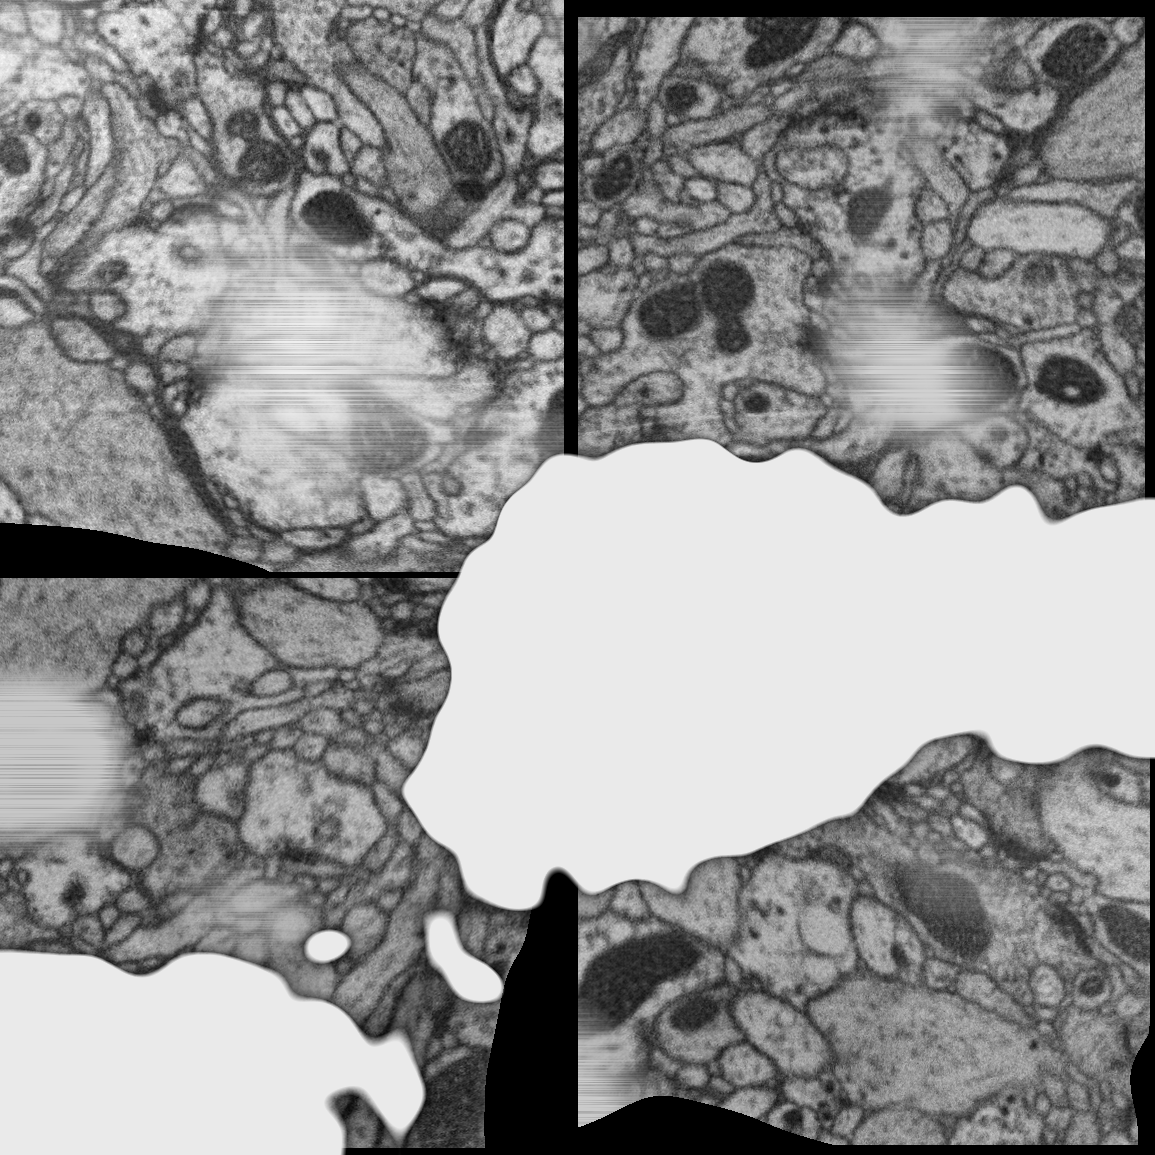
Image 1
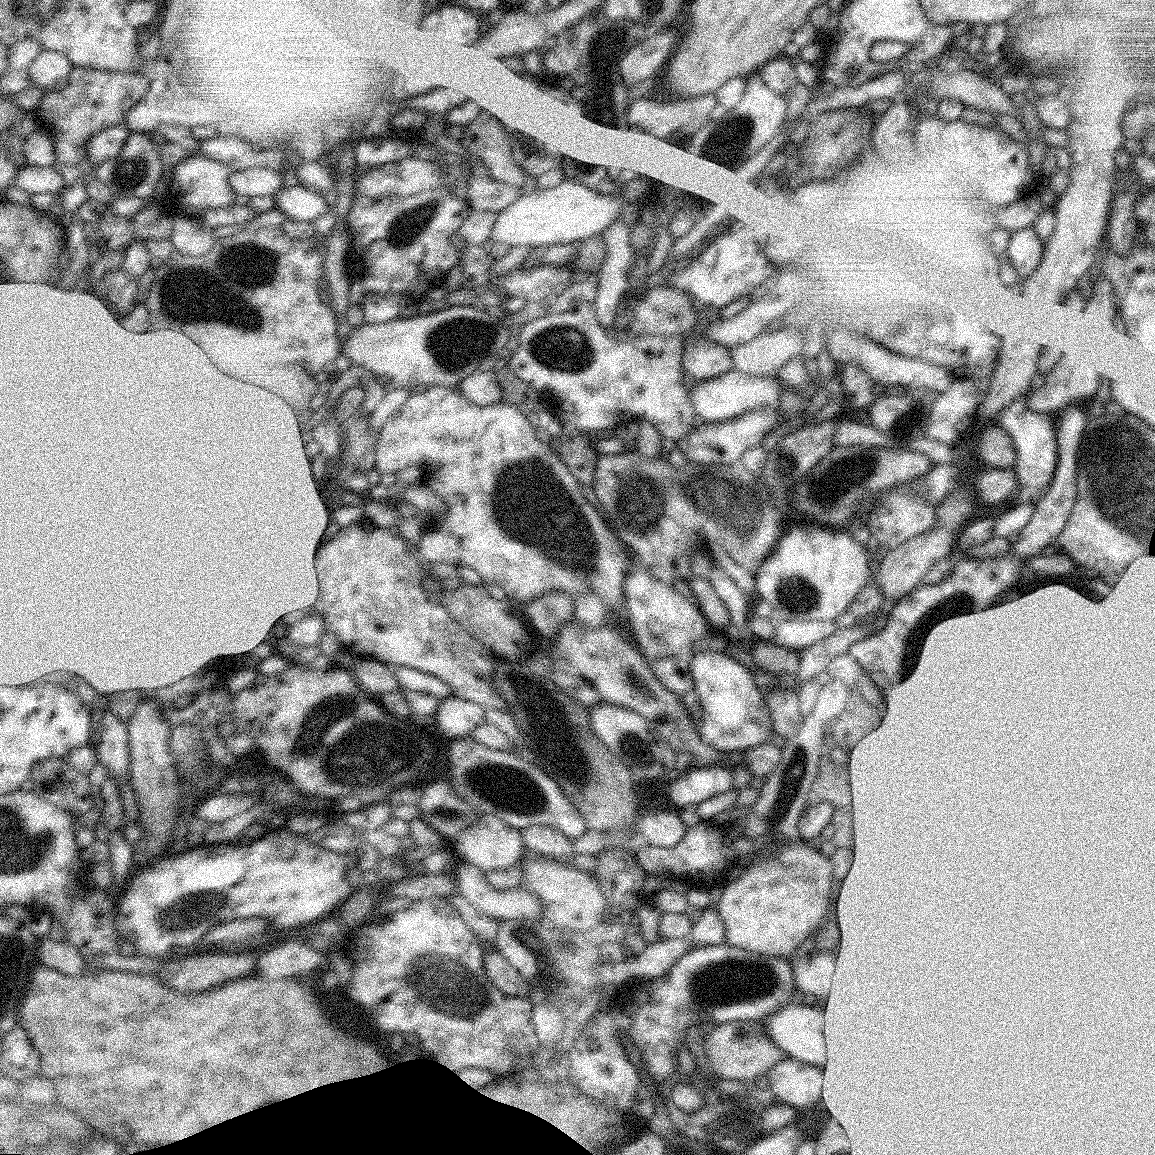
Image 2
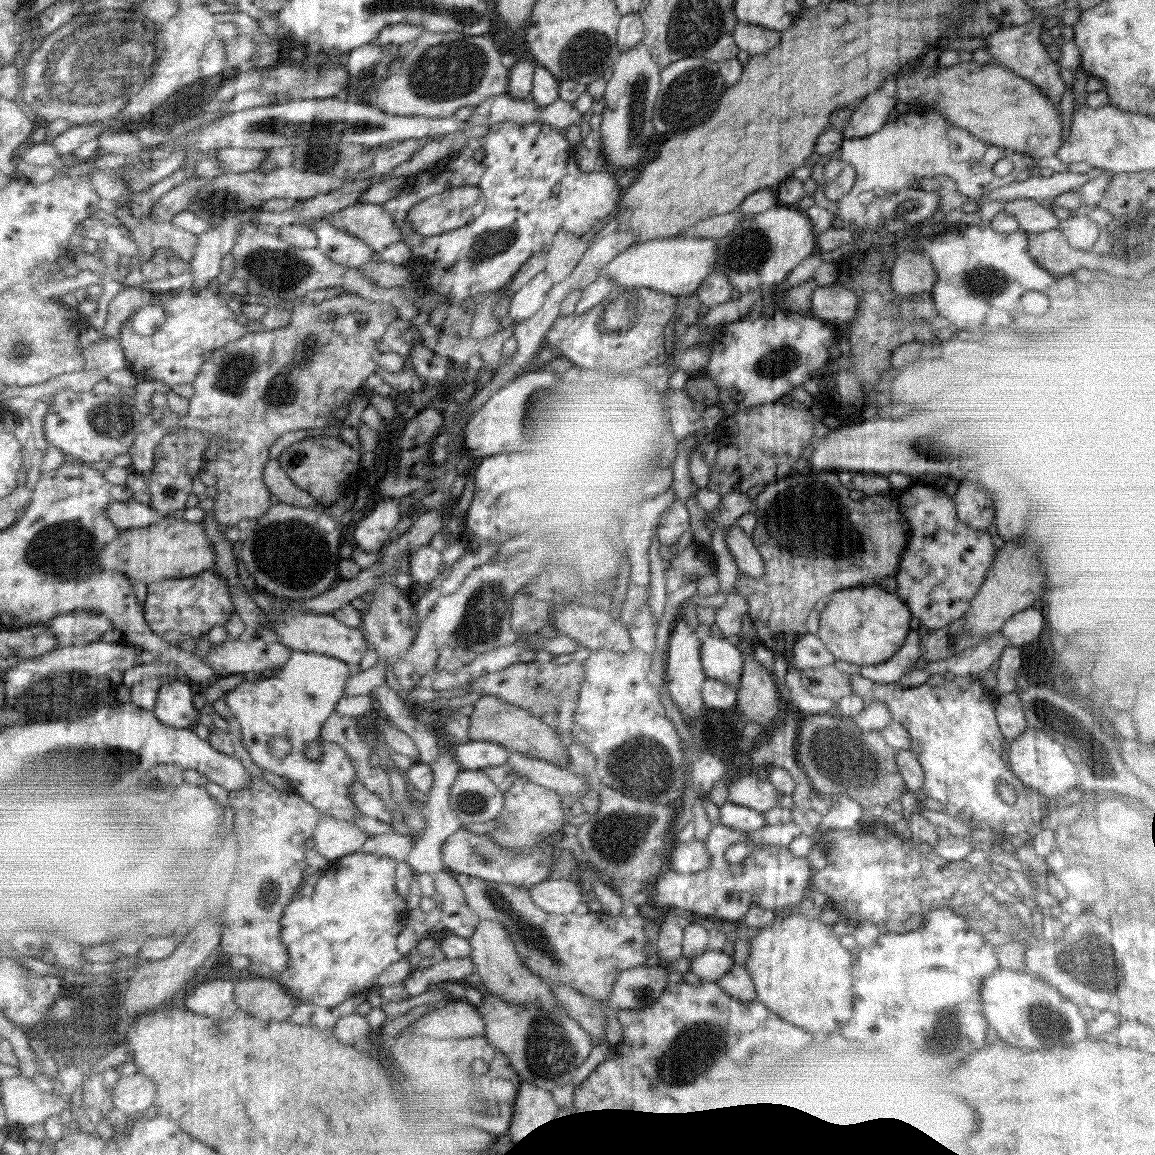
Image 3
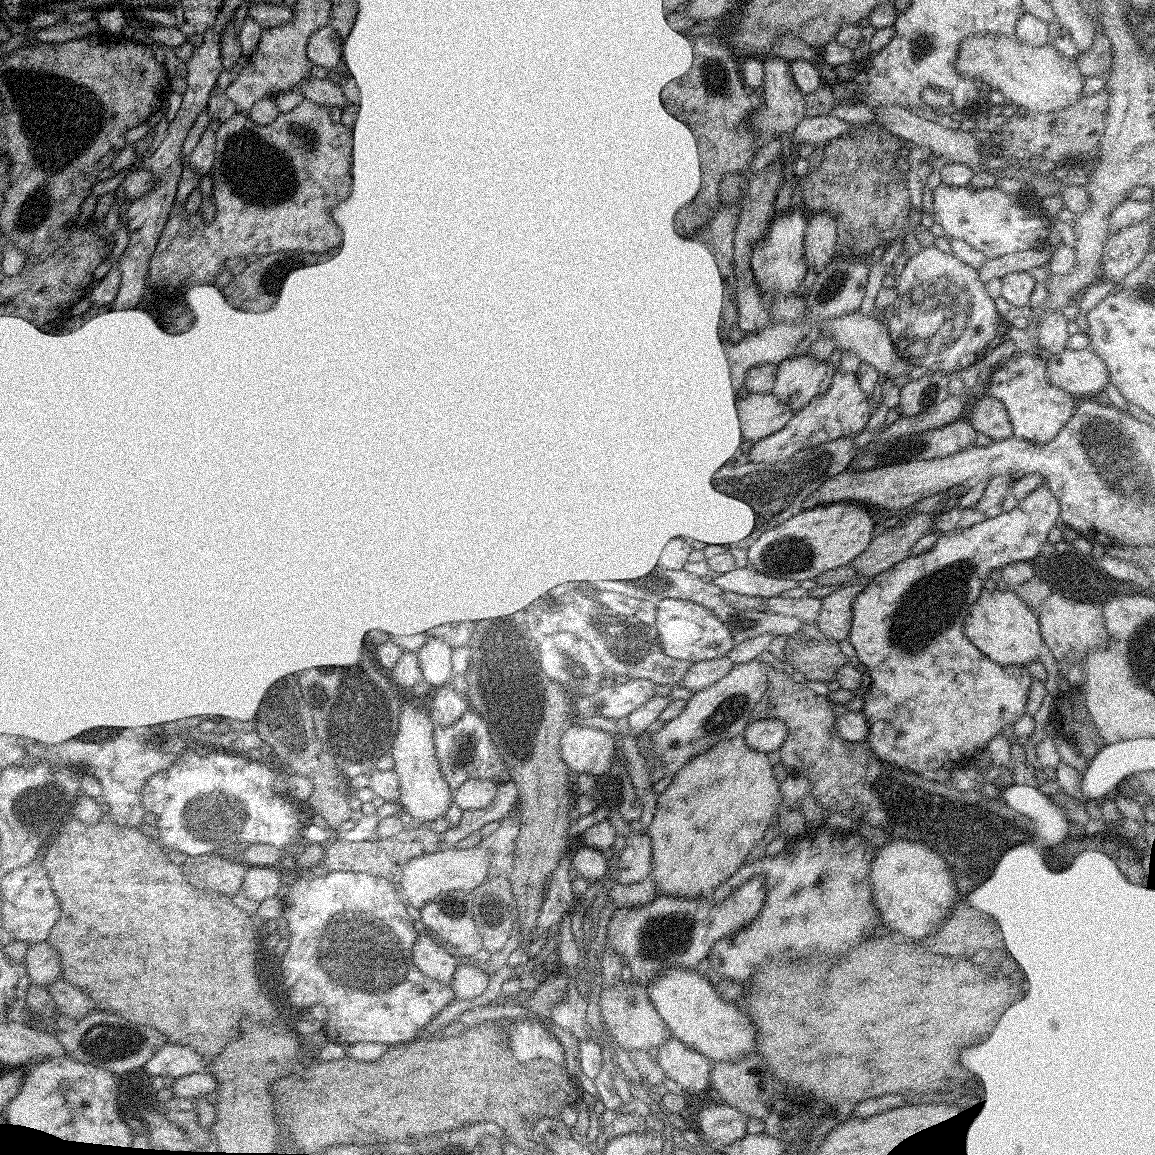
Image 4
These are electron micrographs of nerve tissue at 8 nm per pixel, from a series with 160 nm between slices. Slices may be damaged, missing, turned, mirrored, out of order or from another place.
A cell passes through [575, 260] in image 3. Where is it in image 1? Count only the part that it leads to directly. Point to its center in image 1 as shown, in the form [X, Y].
[943, 179]

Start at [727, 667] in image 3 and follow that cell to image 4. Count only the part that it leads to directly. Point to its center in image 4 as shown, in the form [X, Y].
[694, 636]

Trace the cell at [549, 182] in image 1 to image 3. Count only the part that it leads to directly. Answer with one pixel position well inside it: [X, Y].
[759, 794]

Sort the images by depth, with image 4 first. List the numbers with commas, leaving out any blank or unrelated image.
4, 2, 1, 3

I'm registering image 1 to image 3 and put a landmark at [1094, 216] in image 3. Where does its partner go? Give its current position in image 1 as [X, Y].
[406, 719]

